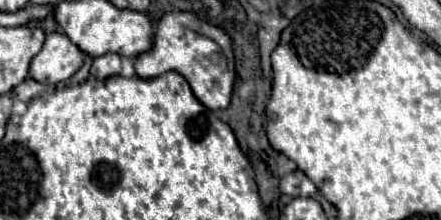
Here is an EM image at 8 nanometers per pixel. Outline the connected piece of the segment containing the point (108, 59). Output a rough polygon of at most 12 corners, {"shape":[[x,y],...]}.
{"shape":[[120,56],[94,58],[90,74],[108,78],[120,74]]}

